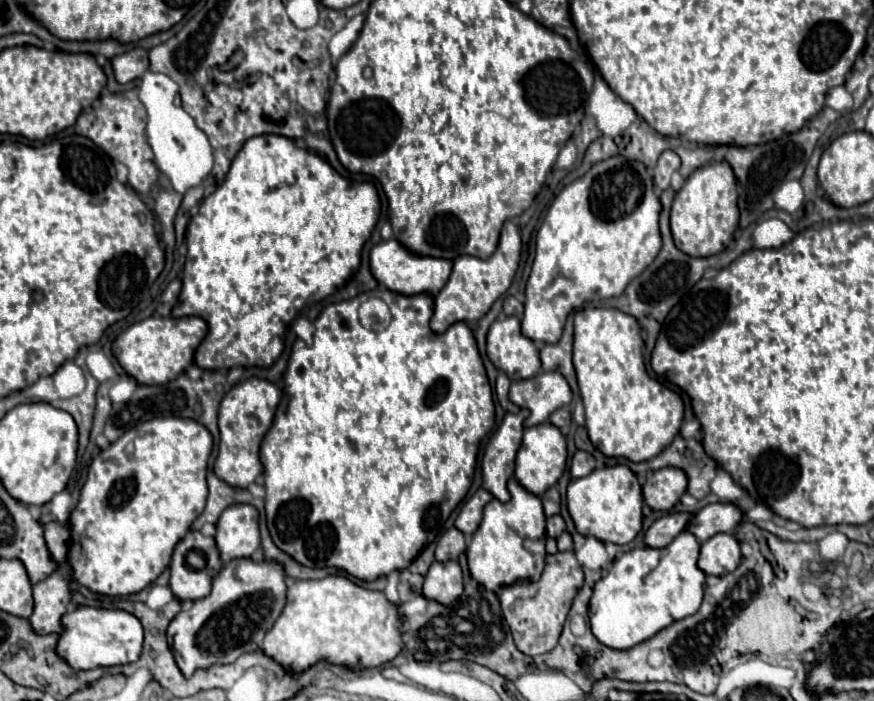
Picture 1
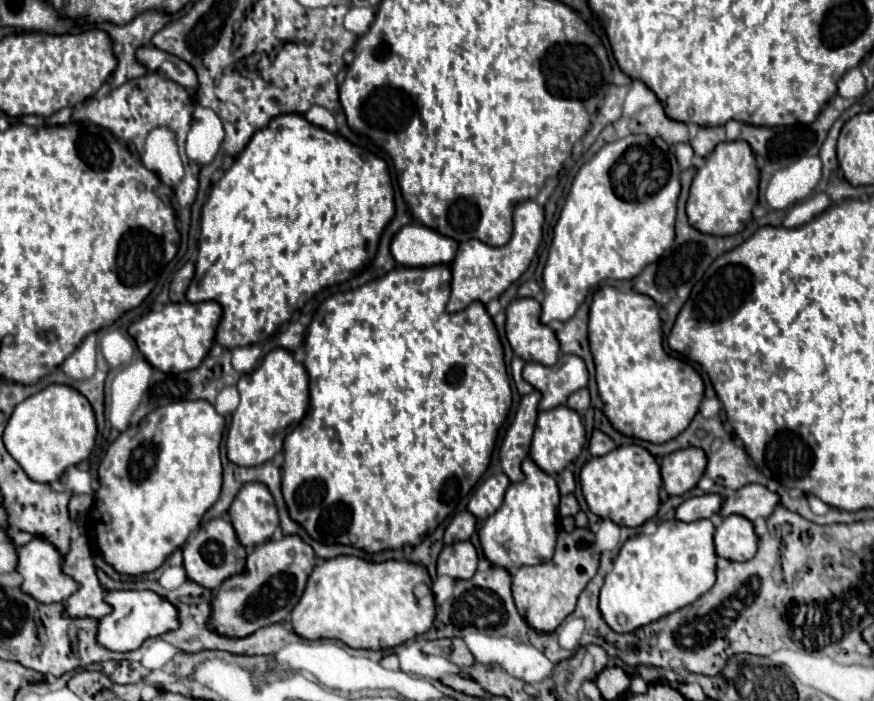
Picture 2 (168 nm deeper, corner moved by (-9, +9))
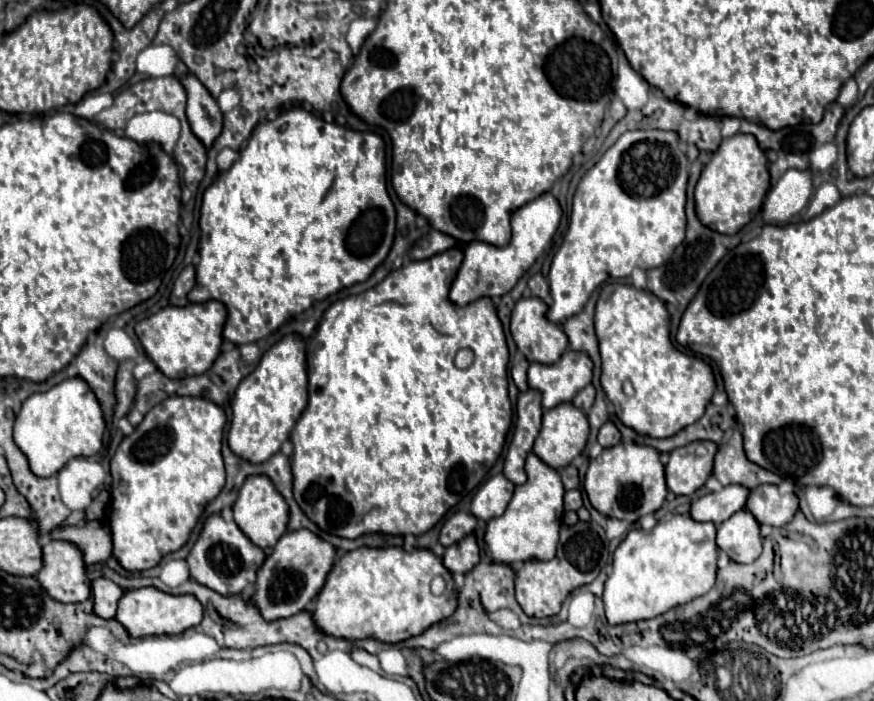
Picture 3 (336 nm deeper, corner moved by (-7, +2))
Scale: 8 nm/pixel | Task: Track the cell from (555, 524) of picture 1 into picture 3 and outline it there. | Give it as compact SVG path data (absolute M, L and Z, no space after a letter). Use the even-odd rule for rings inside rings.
M577 489L573 491L567 491L565 493L565 511L577 511L583 507L583 501L581 501L581 493Z

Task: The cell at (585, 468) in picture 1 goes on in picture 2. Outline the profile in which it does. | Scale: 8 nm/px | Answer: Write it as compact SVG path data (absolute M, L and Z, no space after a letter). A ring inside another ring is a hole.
M601 430L593 432L593 436L589 440L589 450L593 456L603 456L603 454L611 452L613 448L615 448L615 442L607 434L603 434Z

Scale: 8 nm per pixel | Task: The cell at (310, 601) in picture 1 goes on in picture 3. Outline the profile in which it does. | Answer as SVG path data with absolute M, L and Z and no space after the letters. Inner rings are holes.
M361 547L349 553L343 553L337 557L333 569L329 571L323 589L317 593L311 609L311 617L315 623L315 629L323 635L331 635L337 639L357 641L357 639L375 639L381 643L401 643L409 637L417 637L425 633L431 625L447 619L453 615L457 597L451 589L447 589L447 595L431 595L429 583L433 577L443 577L447 583L451 583L451 573L443 567L441 559L427 549L415 549L411 553L403 551L401 547L391 549L369 549Z

